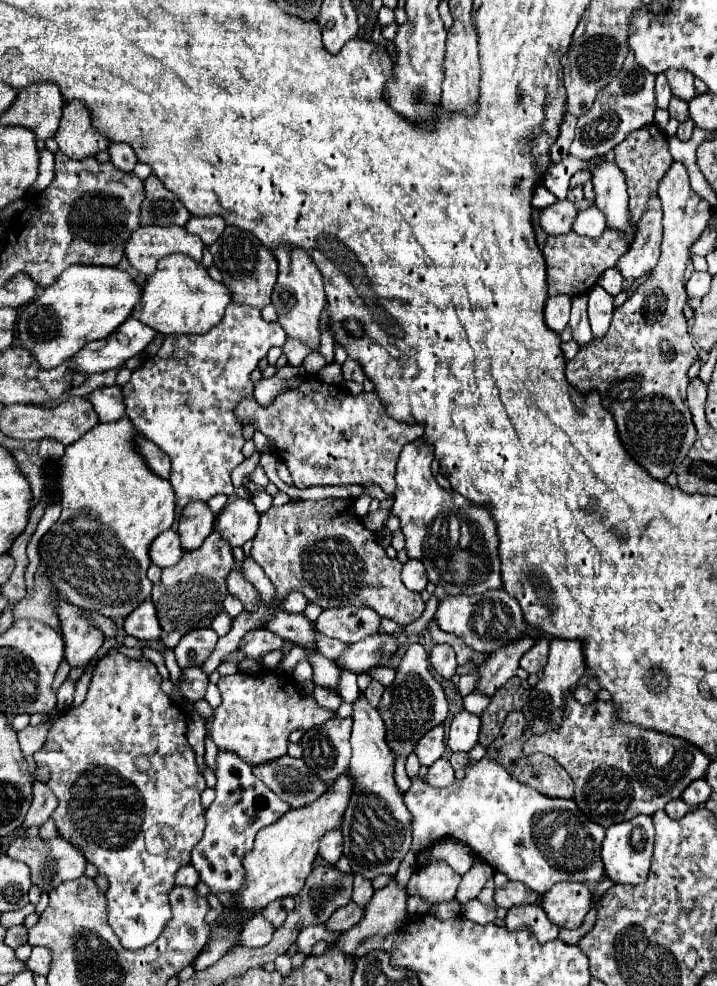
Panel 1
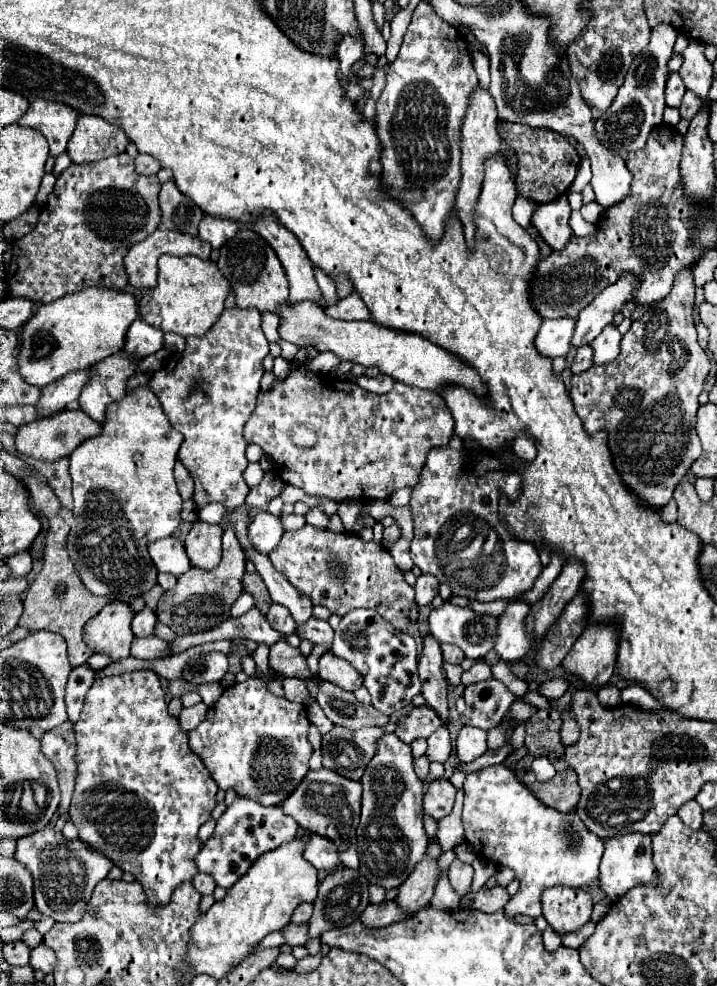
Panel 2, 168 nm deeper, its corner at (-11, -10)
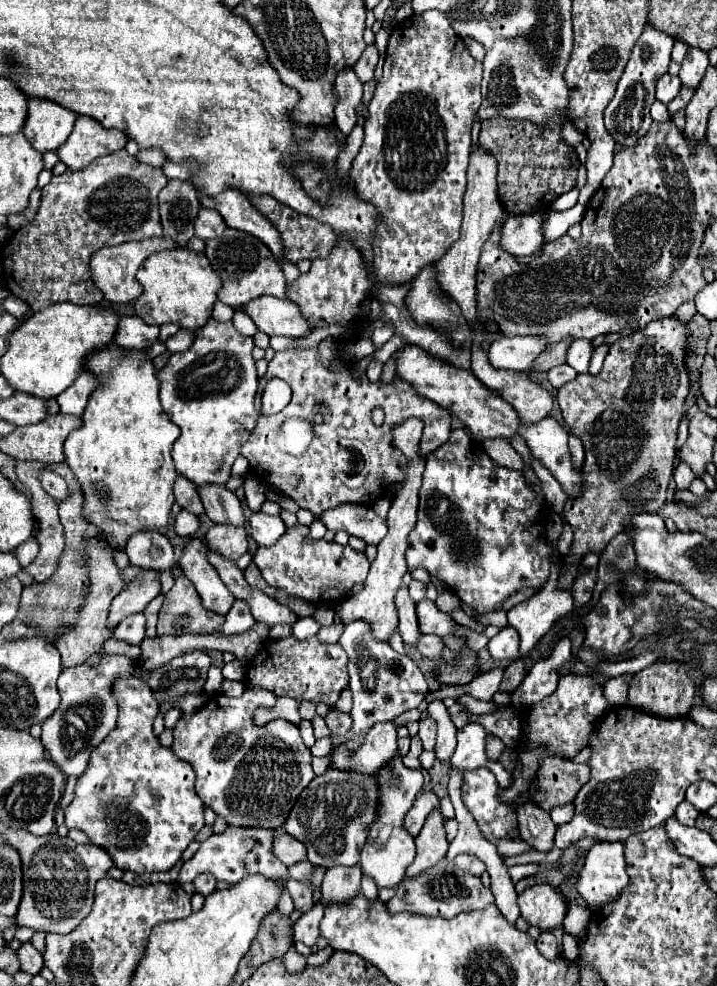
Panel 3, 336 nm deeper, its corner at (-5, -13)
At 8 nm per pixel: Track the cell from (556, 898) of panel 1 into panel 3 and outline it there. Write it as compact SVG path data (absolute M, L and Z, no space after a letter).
M544 883L526 887L524 893L518 895L518 905L520 915L530 925L540 927L542 931L552 931L556 927L562 927L570 901L552 885Z

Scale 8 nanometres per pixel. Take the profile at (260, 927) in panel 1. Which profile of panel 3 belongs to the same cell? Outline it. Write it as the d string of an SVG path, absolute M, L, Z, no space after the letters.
M314 905L308 913L304 913L296 923L294 923L294 941L302 941L308 947L314 947L316 939L318 939L318 925L324 917L324 907L322 905Z

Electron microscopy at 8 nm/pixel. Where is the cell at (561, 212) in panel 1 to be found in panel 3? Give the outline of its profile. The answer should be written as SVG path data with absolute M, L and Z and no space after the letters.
M528 213L528 215L510 215L502 229L502 247L518 255L534 255L544 247L542 225L546 221L544 213Z

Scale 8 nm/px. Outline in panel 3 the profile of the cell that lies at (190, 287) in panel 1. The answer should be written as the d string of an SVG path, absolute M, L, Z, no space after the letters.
M186 247L158 251L150 255L138 269L136 279L142 283L144 293L136 299L134 311L148 325L178 323L182 329L196 331L212 317L218 289L222 287L220 277L210 267L204 253L188 251Z

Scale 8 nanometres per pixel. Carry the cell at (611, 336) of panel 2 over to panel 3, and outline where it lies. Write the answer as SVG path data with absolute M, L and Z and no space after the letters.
M576 339L568 349L568 365L576 369L576 373L588 373L590 359L594 355L592 339Z

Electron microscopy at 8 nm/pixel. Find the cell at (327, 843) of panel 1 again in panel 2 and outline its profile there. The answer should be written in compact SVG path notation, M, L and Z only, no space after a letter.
M310 834L302 854L304 860L308 860L318 870L334 870L340 866L340 860L336 858L336 846L332 846L332 842L316 834Z

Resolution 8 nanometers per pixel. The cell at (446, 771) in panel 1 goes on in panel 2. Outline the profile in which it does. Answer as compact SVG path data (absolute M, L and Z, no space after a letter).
M434 780L424 794L424 812L436 822L440 822L444 816L452 812L454 798L456 788L448 780Z

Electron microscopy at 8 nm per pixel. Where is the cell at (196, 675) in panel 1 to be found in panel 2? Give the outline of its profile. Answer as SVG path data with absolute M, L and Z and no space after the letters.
M204 702L196 704L194 708L186 708L186 710L182 710L180 716L178 716L178 726L180 726L180 730L188 730L188 732L194 730L194 728L204 720L206 710L208 710L208 706L206 706Z

